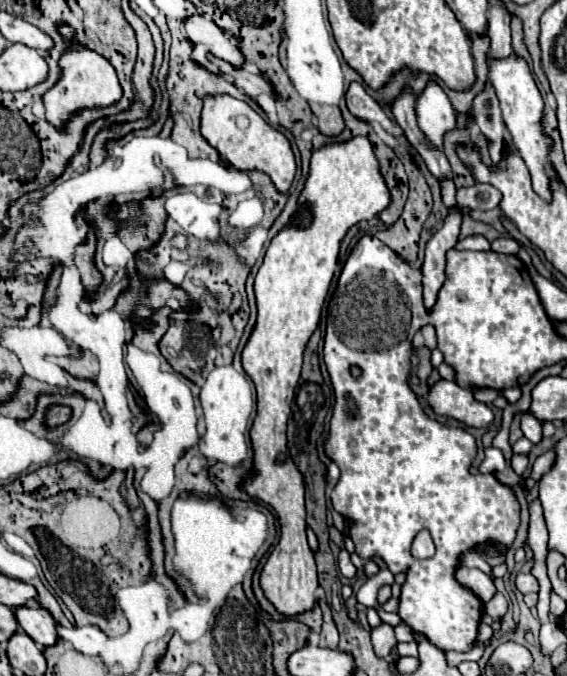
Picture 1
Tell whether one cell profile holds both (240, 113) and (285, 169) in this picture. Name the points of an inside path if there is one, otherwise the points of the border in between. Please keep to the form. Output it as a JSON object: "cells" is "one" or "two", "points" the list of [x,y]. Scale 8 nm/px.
{"cells":"one","points":[[253,116]]}

